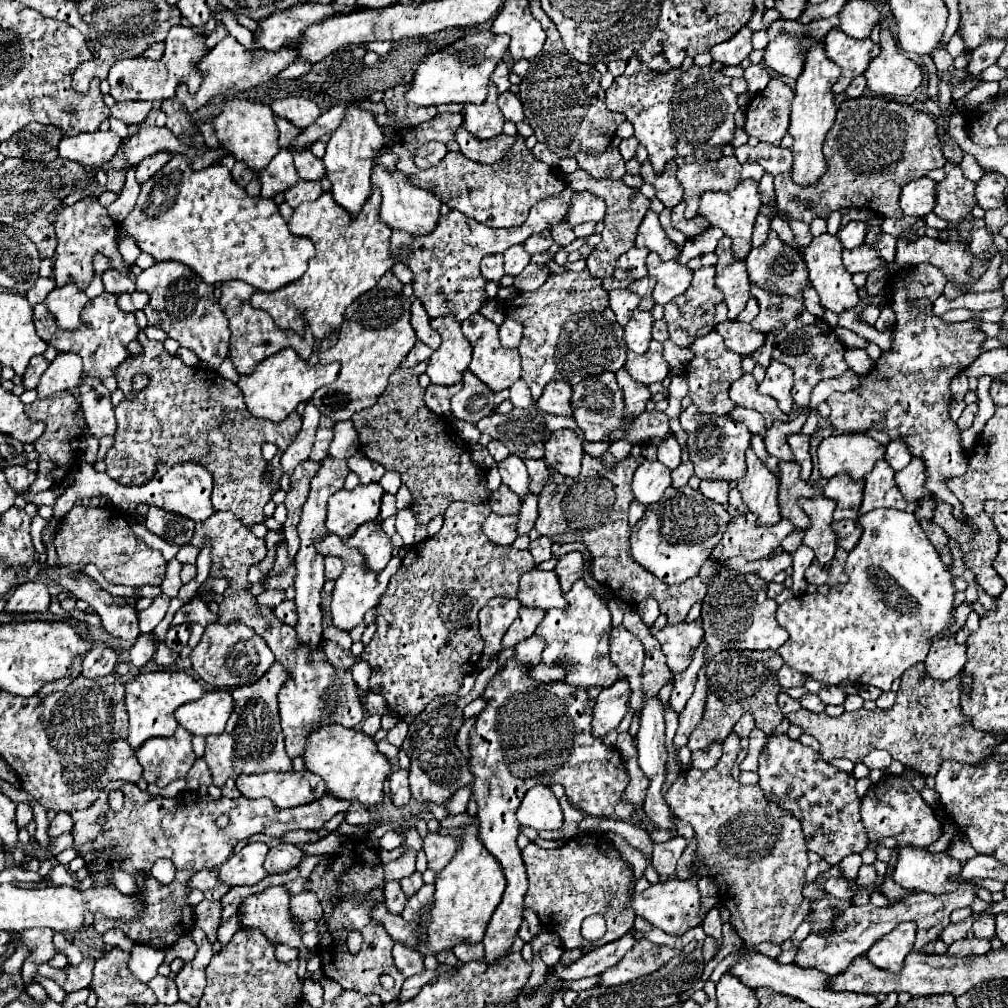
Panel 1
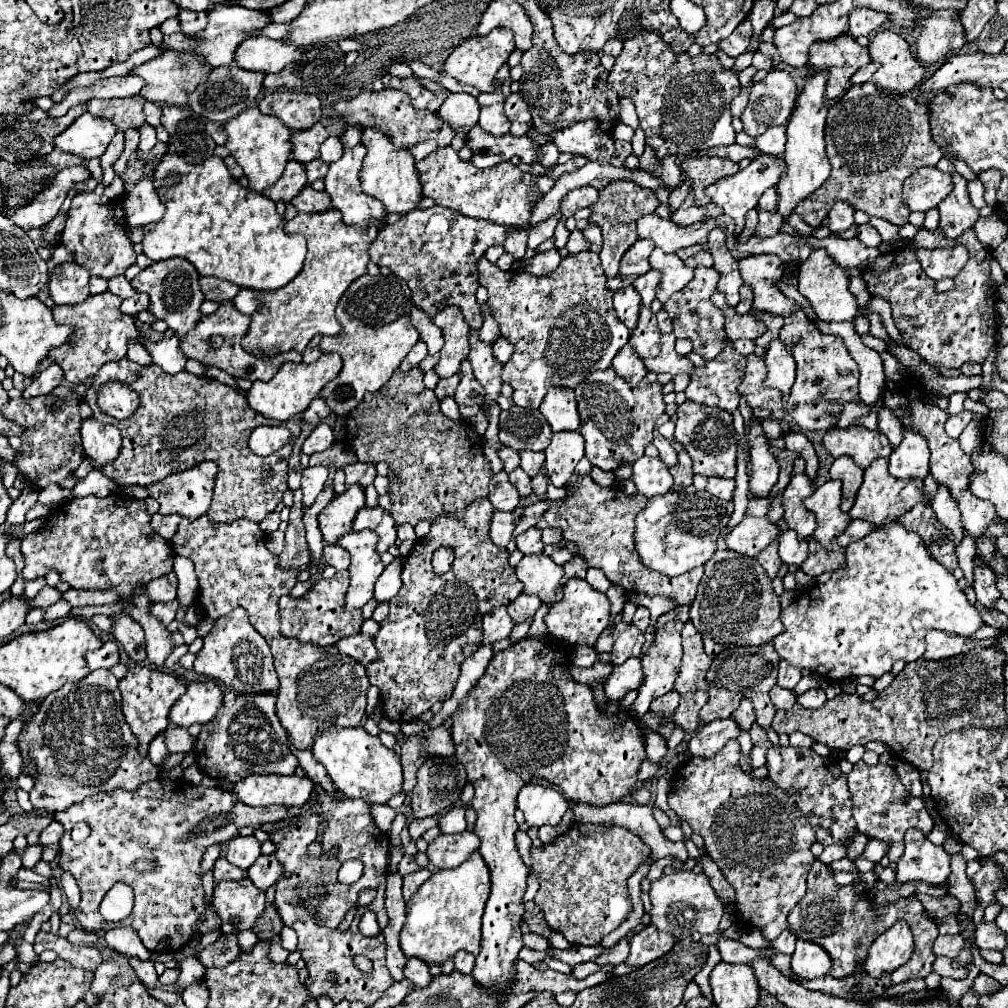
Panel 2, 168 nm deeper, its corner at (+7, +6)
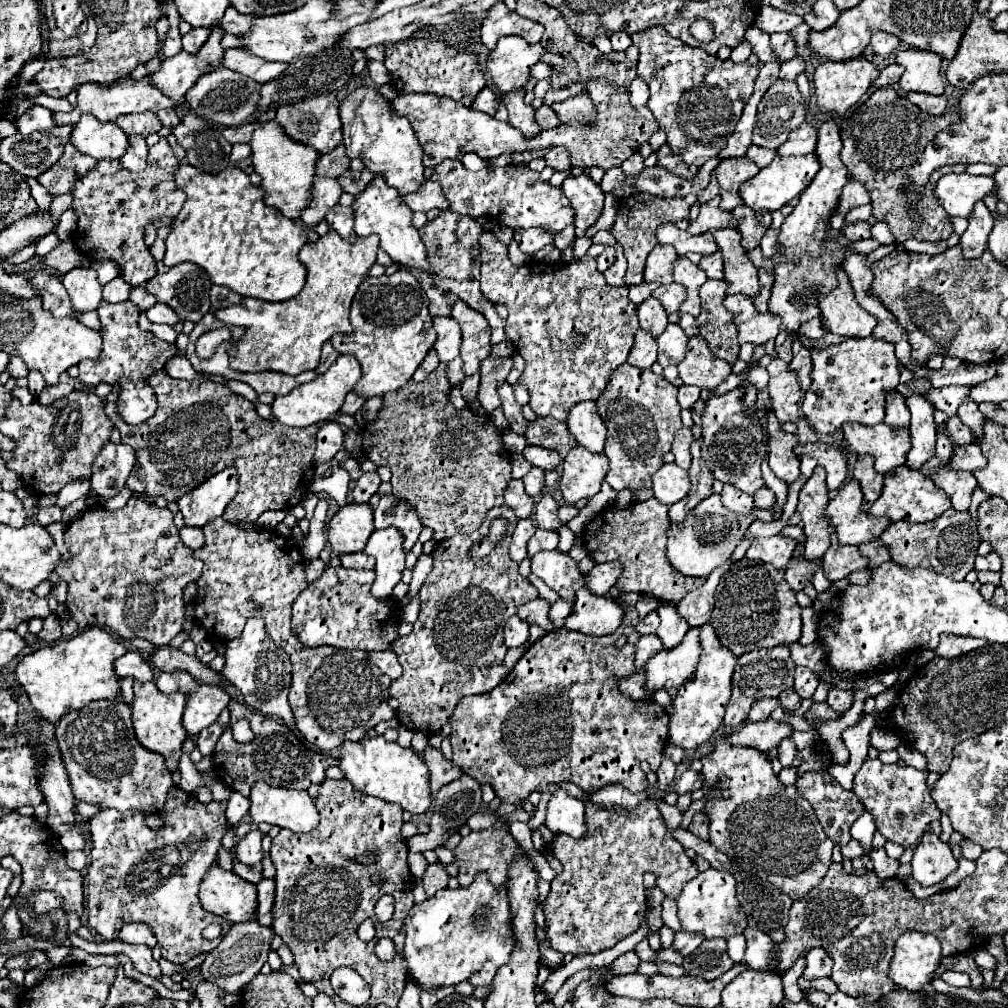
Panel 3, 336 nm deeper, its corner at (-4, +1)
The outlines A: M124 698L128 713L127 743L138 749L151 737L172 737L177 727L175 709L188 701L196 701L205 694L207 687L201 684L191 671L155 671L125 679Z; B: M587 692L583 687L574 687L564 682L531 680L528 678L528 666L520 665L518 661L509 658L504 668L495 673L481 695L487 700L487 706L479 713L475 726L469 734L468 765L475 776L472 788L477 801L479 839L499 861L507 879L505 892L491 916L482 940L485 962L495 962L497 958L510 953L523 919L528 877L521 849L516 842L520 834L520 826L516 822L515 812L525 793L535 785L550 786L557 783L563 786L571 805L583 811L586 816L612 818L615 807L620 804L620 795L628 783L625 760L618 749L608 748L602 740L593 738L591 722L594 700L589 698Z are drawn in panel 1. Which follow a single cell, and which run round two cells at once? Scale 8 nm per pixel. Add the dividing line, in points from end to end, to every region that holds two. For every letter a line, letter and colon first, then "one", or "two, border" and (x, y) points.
A: one
B: one

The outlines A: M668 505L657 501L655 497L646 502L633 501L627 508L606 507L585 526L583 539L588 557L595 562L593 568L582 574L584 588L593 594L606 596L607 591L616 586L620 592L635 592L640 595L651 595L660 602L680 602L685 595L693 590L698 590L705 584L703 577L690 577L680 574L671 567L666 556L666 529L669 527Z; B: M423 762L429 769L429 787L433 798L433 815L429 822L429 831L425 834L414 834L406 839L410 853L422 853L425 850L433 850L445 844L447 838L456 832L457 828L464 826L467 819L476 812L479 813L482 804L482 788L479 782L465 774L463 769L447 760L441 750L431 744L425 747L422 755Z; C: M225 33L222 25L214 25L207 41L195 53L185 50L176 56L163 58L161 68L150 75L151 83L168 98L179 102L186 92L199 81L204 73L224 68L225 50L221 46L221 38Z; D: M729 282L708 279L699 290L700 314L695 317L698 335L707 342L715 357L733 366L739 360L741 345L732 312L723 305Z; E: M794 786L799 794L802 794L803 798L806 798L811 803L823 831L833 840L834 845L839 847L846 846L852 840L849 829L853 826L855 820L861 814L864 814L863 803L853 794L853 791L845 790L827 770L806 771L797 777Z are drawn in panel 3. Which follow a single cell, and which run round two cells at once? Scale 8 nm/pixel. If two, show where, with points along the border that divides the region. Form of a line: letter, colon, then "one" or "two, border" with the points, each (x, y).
A: two, border (595, 563), (616, 561), (621, 566), (621, 572), (615, 585)
B: two, border (463, 772), (459, 777), (446, 783), (433, 797)
C: one
D: one
E: one

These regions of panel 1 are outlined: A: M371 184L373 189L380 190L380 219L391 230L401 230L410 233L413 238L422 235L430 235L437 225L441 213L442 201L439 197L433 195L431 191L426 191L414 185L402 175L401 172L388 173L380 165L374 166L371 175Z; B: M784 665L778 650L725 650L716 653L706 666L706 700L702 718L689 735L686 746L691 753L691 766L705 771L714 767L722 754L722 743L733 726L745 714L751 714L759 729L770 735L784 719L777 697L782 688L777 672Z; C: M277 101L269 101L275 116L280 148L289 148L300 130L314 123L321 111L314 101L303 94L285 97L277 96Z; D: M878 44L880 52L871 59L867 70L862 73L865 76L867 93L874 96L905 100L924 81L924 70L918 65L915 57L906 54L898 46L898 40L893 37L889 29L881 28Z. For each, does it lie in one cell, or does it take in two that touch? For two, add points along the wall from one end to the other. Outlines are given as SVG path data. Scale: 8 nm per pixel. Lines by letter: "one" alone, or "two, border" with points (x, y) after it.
A: one
B: two, border (721, 743), (711, 742), (705, 747), (692, 751)
C: two, border (276, 116), (284, 117), (300, 129)
D: one

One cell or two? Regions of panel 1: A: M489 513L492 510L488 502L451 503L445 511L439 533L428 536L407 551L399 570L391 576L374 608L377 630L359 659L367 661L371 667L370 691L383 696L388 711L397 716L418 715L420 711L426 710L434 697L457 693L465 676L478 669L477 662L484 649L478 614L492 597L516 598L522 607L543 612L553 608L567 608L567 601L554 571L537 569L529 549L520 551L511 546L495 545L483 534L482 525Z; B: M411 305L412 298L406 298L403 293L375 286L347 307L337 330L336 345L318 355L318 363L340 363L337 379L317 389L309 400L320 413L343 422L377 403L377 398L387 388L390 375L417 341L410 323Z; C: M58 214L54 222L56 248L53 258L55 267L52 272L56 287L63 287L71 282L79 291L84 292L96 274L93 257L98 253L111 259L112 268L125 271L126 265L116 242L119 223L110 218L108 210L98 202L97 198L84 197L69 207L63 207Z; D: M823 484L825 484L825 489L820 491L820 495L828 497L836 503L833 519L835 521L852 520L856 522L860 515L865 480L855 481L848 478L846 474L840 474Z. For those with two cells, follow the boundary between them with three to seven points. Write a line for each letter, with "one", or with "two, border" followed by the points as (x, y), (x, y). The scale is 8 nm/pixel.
A: two, border (535, 568), (526, 570), (518, 578), (518, 586), (515, 592), (516, 597)
B: one
C: one
D: one

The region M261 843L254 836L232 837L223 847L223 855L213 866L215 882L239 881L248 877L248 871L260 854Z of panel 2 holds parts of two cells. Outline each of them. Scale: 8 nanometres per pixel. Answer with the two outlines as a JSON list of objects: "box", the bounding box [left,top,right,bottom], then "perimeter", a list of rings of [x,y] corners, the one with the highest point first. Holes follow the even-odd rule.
[{"box":[223,836,261,869],"perimeter":[[[254,836],[232,837],[223,847],[223,855],[226,860],[236,867],[249,869],[260,854],[261,843]]]},{"box":[213,855,248,882],"perimeter":[[[224,855],[220,856],[219,859],[215,861],[213,870],[215,882],[220,880],[239,881],[240,879],[248,877],[247,869],[242,869],[230,864]]]}]

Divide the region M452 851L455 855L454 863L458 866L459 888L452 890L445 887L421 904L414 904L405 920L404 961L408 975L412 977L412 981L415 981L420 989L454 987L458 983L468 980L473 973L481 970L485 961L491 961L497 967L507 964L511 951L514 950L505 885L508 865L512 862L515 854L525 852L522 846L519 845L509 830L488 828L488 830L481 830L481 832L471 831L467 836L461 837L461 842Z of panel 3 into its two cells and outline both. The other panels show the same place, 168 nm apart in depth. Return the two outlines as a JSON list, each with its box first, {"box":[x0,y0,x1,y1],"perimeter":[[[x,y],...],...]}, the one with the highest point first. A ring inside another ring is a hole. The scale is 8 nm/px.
[{"box":[452,828,525,887],"perimeter":[[[493,828],[481,830],[481,832],[471,831],[467,836],[461,837],[461,842],[452,851],[455,855],[454,863],[458,866],[457,880],[459,880],[461,887],[469,886],[473,882],[475,875],[481,871],[488,872],[492,884],[505,886],[508,865],[512,862],[515,854],[525,852],[509,830]]]},{"box":[404,871,514,989],"perimeter":[[[481,871],[475,875],[473,882],[467,887],[443,890],[428,897],[421,904],[414,904],[405,920],[404,961],[408,975],[412,977],[420,989],[438,989],[445,986],[456,986],[468,980],[471,975],[481,970],[485,961],[501,967],[510,960],[514,950],[514,939],[511,932],[511,918],[508,897],[504,885],[492,884],[488,872]]]}]

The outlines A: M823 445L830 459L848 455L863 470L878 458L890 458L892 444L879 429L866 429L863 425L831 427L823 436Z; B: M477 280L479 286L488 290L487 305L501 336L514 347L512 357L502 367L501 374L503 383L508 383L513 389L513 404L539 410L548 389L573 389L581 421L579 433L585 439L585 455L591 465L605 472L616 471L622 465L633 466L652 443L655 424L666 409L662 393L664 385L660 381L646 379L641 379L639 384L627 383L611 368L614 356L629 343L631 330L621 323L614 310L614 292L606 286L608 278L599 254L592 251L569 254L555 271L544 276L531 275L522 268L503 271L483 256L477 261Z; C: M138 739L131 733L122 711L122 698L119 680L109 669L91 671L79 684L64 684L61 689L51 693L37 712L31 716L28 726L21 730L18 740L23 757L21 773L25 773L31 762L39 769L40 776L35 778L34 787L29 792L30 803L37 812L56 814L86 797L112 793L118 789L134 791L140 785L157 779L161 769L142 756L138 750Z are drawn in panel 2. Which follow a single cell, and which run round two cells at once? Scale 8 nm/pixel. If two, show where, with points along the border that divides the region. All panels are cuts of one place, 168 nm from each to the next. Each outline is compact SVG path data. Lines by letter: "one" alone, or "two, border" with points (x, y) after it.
A: one
B: two, border (610, 367), (592, 371), (574, 389)
C: one

